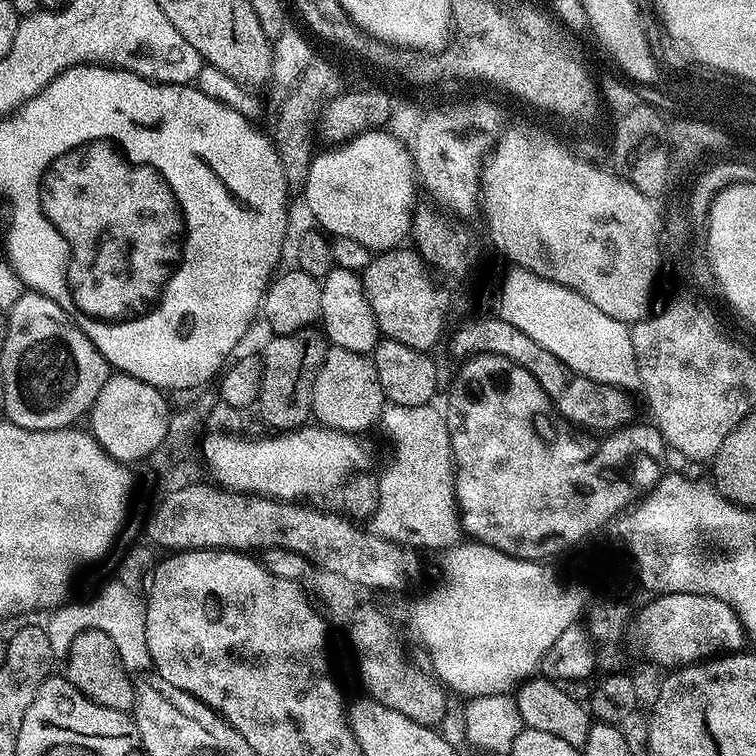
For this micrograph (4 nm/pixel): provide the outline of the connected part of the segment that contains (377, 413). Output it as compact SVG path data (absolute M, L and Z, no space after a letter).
M329 347L326 358L318 370L318 378L314 378L312 391L312 416L323 427L332 428L335 432L361 434L372 423L379 421L384 415L386 397L382 390L382 382L378 382L378 370L374 366L371 355L354 350L342 350Z

